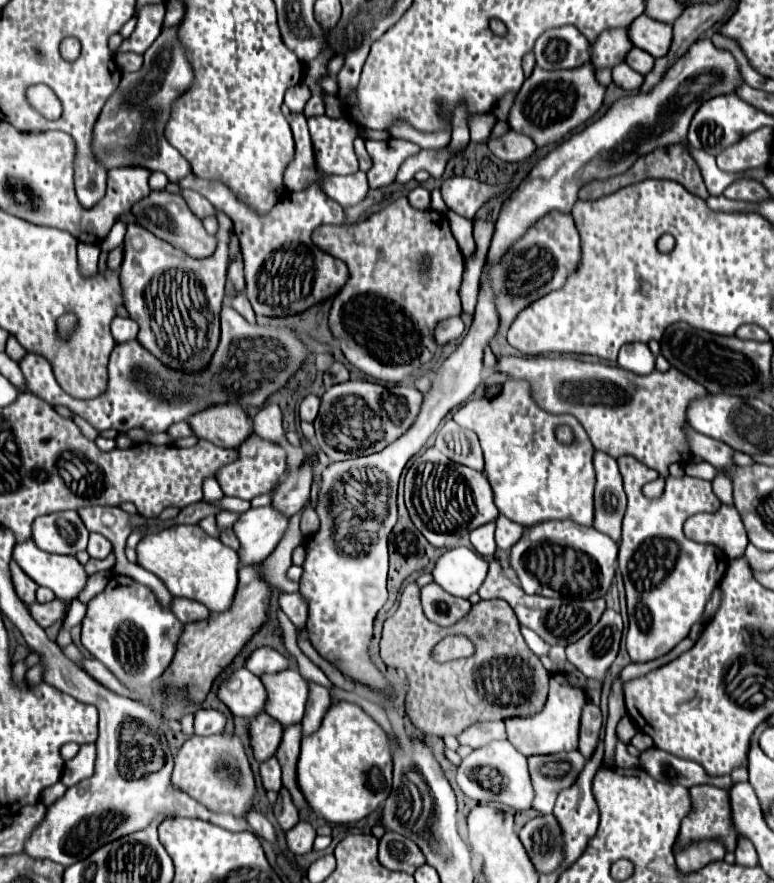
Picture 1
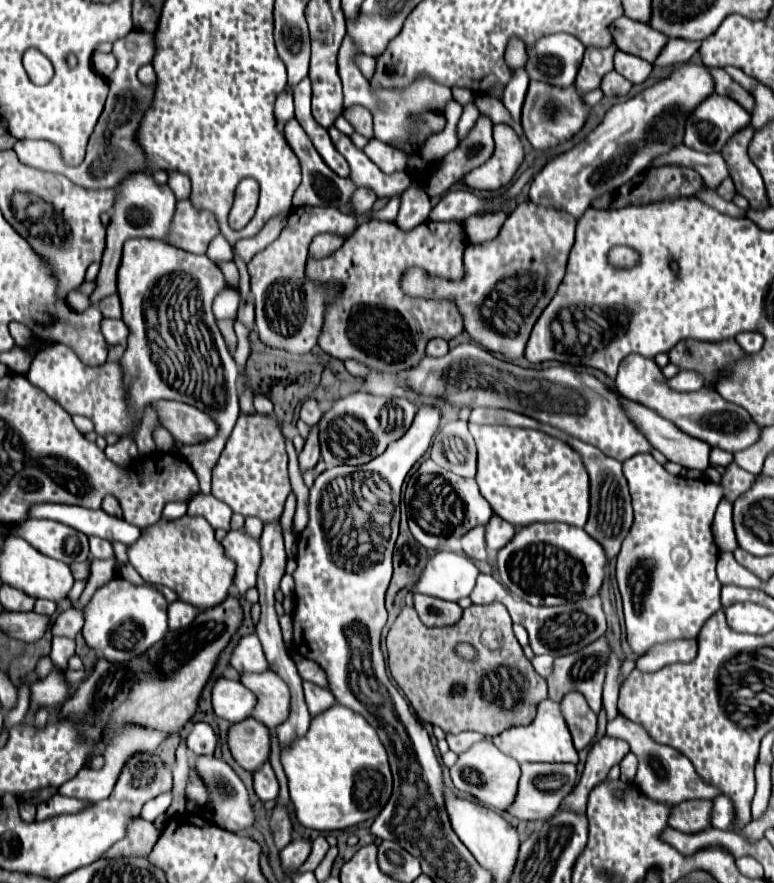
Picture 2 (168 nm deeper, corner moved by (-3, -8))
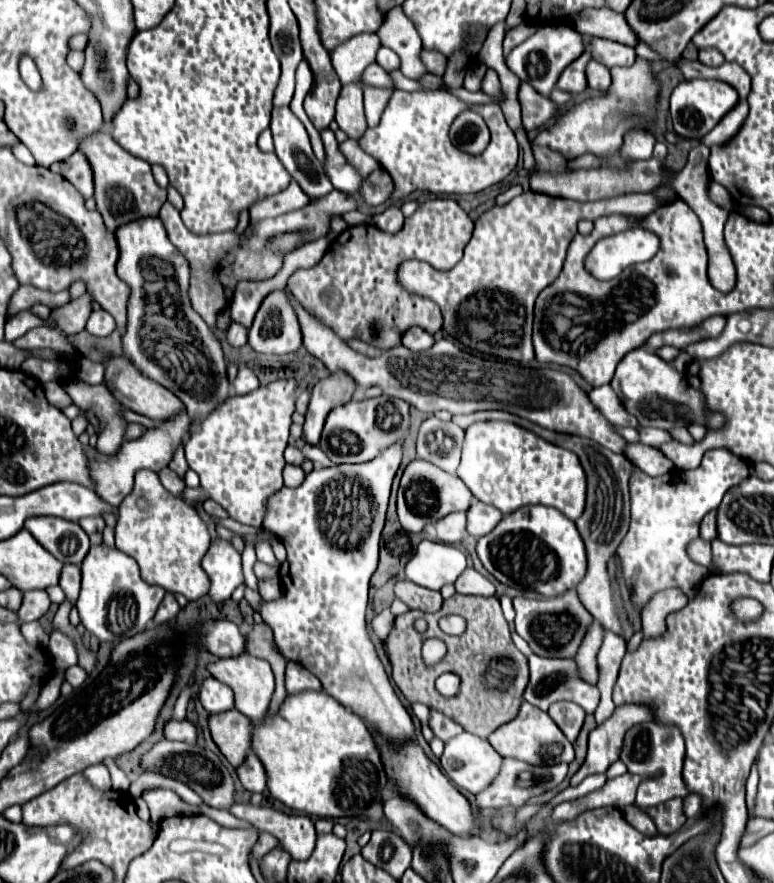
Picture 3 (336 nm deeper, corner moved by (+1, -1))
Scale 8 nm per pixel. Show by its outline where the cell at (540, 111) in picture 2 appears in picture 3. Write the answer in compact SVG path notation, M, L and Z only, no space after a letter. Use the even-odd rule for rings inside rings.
M528 82L520 84L518 100L522 106L522 124L526 132L532 132L544 126L558 110L548 96L542 96L540 92L536 92Z

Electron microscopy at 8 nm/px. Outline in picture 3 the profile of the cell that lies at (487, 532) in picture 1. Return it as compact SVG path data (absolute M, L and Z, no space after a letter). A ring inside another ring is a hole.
M456 512L452 516L446 516L444 520L440 520L440 524L434 524L438 538L442 542L448 544L460 544L462 538L468 534L466 532L466 514L464 512Z

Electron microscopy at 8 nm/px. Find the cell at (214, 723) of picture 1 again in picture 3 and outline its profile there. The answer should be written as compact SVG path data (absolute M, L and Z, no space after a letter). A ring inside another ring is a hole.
M170 720L164 728L164 736L168 740L180 740L180 742L188 742L188 744L196 744L198 738L198 730L190 720L182 720L182 722L174 722Z

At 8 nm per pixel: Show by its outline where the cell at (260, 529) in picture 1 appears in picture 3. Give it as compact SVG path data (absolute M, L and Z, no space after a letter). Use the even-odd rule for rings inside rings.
M218 538L206 552L202 568L210 576L210 596L214 602L222 602L232 596L232 592L244 584L242 574L242 554L232 546L232 542Z

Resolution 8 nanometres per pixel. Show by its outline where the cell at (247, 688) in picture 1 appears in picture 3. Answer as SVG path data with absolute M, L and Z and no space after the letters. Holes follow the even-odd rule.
M206 678L200 686L200 694L198 694L202 706L210 712L226 712L234 708L234 692L230 686L220 684L216 678Z

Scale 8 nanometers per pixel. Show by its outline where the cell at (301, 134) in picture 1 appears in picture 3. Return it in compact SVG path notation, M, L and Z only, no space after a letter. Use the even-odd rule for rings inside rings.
M274 108L272 110L272 122L270 122L270 130L274 136L274 146L276 146L276 156L280 158L280 162L284 164L284 168L292 174L292 178L300 184L300 188L304 190L304 194L310 200L322 198L326 194L330 194L334 190L324 164L320 160L316 160L312 146L310 146L310 138L306 128L302 126L302 122L292 114L290 108Z

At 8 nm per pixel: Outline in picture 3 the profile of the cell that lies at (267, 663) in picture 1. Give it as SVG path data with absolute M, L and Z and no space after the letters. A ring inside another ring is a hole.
M216 620L216 622L204 622L202 626L202 646L208 648L218 658L232 658L246 652L246 636L240 632L240 628L234 622L228 620Z

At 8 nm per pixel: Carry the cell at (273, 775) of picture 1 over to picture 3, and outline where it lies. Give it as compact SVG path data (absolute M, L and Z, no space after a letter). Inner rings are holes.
M252 752L244 760L244 764L238 766L238 776L240 776L240 782L246 790L250 790L250 792L264 792L266 790L268 774L266 774L262 762L258 760L258 756Z

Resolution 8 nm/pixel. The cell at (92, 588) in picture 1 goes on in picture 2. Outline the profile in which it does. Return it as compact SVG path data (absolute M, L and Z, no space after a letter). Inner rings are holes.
M70 607L68 611L60 613L58 619L54 621L54 625L52 625L52 635L54 635L54 637L74 639L74 637L80 633L82 623L84 623L84 613Z

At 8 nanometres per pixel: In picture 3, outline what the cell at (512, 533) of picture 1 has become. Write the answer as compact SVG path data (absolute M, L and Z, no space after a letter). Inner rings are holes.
M480 500L472 502L472 508L468 508L466 516L468 516L468 532L474 538L482 538L482 536L490 534L496 528L496 524L502 520L500 510L496 510L494 506L488 506Z

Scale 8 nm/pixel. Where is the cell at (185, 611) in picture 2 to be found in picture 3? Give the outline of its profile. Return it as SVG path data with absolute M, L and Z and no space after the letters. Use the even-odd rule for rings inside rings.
M166 592L166 596L164 596L164 602L160 604L160 608L158 608L156 616L154 616L154 624L168 622L168 620L176 618L176 616L178 616L178 612L180 612L180 604L176 602L174 594L168 594L168 592Z

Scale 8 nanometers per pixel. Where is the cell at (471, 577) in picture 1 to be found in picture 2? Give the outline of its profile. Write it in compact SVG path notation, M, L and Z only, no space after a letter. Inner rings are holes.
M436 551L428 559L420 579L412 585L410 591L446 601L458 601L460 597L470 595L478 573L480 571L470 557L462 553Z

